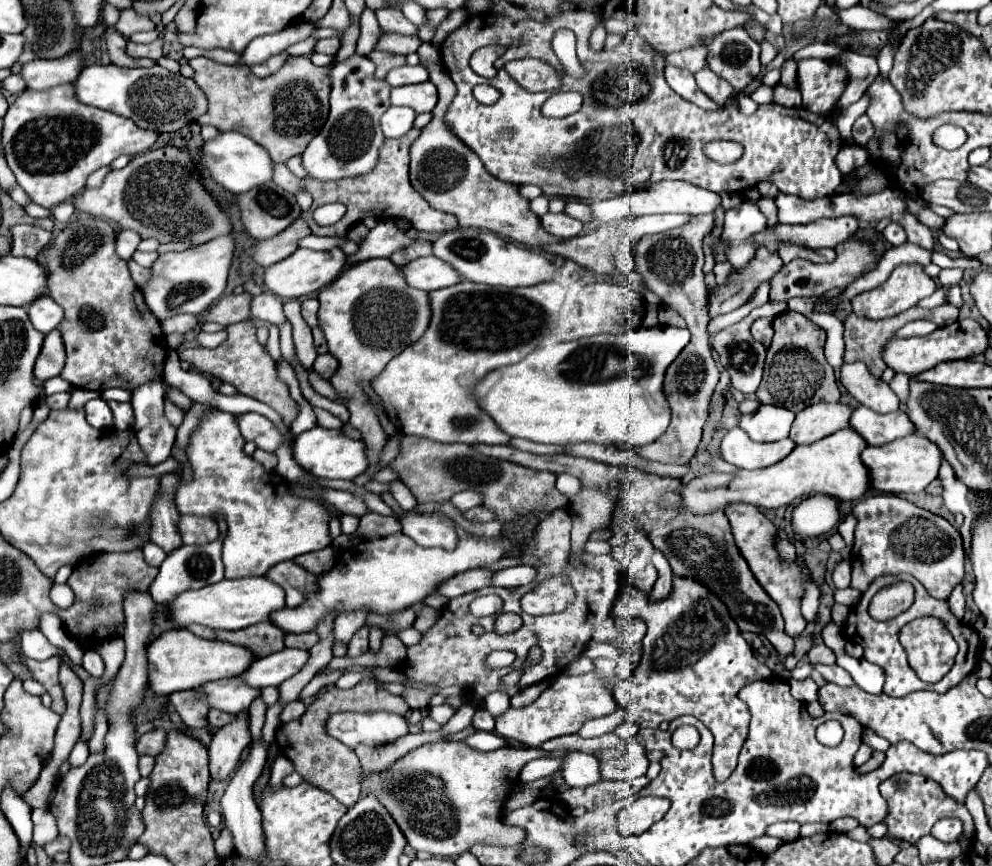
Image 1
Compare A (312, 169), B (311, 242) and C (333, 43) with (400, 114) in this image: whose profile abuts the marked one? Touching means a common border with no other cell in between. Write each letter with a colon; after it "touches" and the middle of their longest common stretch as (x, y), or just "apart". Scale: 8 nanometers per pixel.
A: touches (379, 122)
B: apart
C: apart

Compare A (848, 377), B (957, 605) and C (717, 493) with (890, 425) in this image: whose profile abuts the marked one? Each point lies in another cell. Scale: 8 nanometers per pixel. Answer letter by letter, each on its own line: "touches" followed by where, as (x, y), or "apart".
A: touches (875, 410)
B: apart
C: touches (859, 435)

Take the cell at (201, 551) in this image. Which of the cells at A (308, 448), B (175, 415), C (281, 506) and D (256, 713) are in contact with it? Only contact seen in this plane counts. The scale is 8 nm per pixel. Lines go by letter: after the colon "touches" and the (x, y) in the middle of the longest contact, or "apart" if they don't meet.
A: apart
B: apart
C: touches (221, 558)
D: apart

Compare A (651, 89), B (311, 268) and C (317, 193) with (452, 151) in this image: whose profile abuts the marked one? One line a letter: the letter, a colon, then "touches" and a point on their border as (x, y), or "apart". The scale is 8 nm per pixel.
A: touches (469, 146)
B: apart
C: touches (419, 192)

